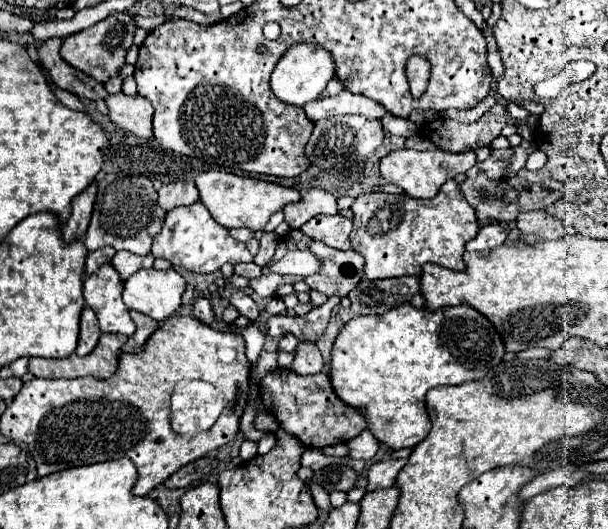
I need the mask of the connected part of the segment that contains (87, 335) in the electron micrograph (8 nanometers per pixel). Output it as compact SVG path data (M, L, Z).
M85 307L83 315L81 315L81 333L79 333L79 345L77 345L75 353L79 357L89 355L95 349L99 337L101 337L101 329L97 327L97 317L93 315L91 307Z

